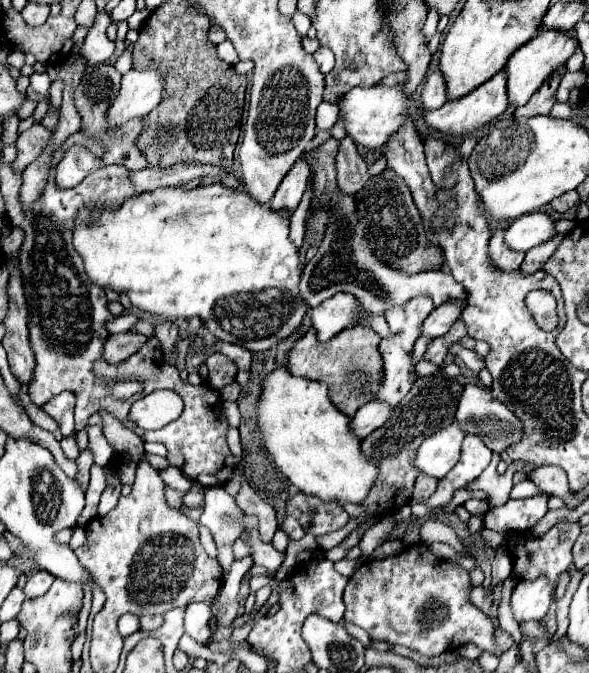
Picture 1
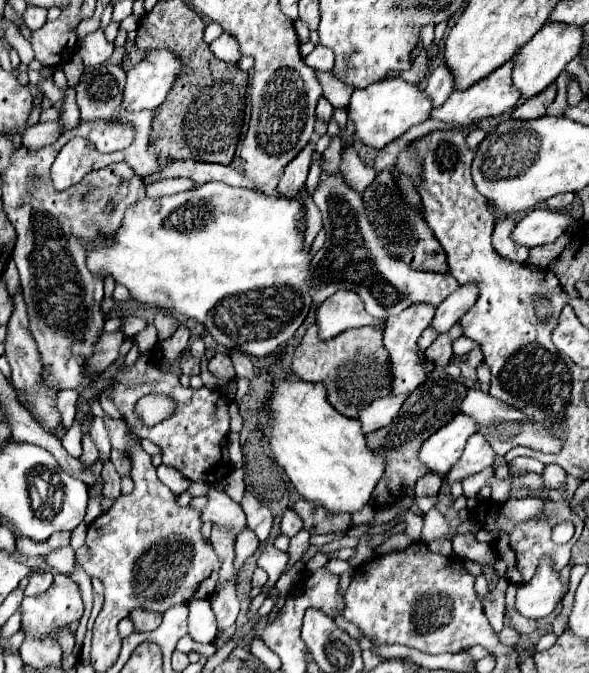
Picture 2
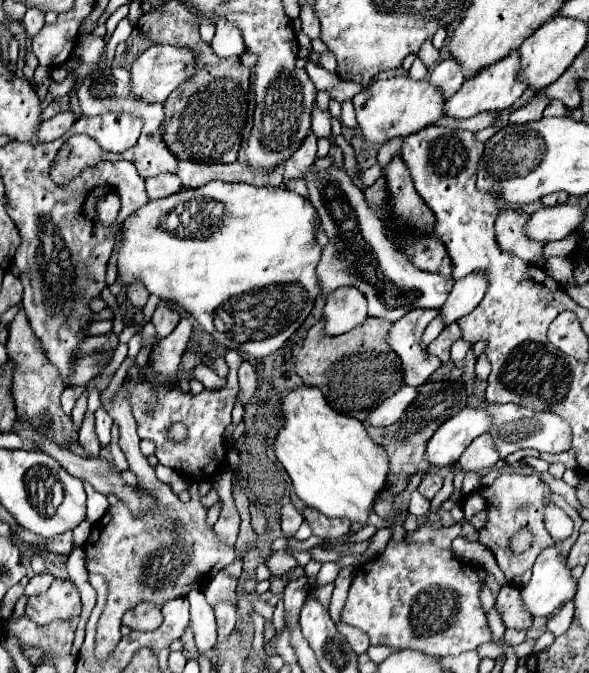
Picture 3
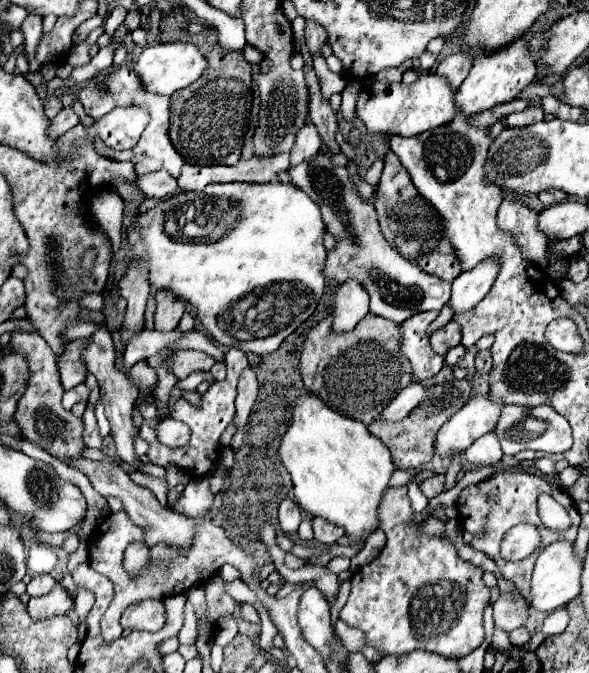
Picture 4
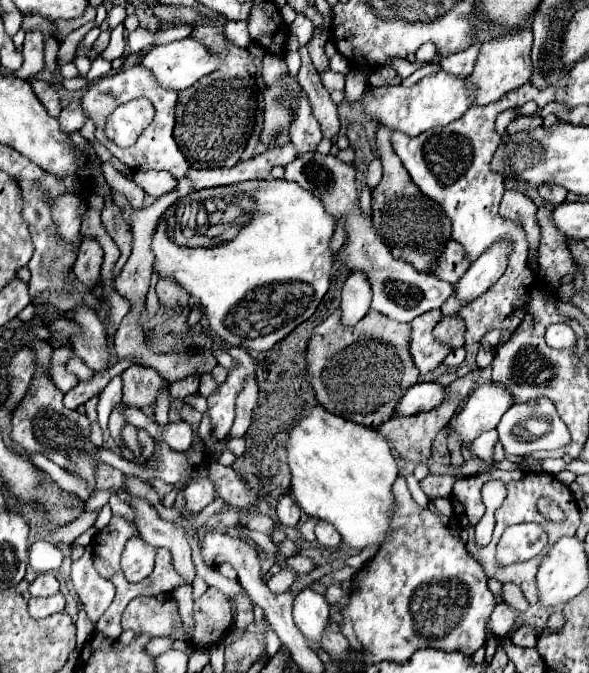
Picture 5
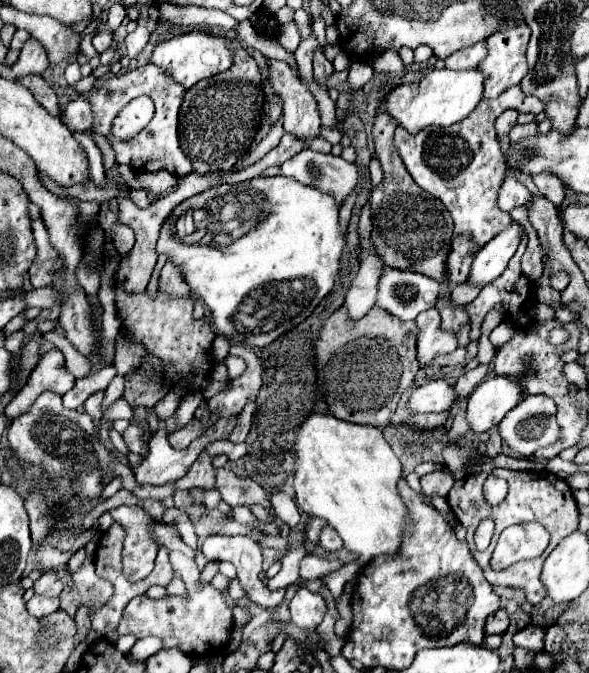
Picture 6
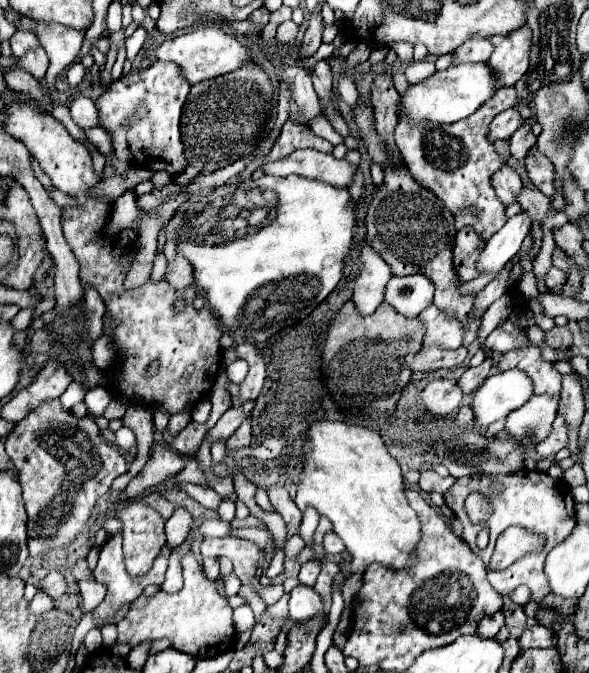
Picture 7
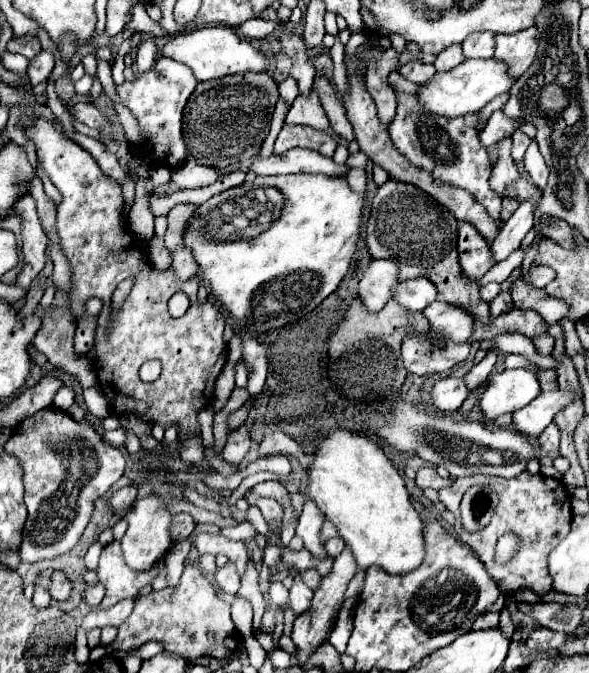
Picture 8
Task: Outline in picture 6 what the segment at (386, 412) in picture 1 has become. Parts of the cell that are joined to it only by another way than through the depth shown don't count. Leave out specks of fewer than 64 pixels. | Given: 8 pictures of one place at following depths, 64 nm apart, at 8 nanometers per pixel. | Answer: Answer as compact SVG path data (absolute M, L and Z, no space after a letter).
M430 380L412 390L406 408L410 412L442 412L454 404L454 390L444 380Z

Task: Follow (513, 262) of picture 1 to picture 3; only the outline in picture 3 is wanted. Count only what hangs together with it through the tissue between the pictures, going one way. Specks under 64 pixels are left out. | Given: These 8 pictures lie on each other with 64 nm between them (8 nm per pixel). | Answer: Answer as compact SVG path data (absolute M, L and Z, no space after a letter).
M502 208L496 218L496 242L504 252L512 252L514 256L534 264L544 266L546 258L542 256L544 242L528 240L522 232L528 222L528 214L518 208Z

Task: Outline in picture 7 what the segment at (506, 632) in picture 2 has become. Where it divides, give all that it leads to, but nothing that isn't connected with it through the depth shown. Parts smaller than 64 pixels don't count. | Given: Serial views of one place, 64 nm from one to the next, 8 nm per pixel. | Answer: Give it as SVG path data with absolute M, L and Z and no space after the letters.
M536 624L536 626L530 626L526 628L520 638L520 648L552 648L556 646L556 638L552 636L552 630L542 626L542 624Z

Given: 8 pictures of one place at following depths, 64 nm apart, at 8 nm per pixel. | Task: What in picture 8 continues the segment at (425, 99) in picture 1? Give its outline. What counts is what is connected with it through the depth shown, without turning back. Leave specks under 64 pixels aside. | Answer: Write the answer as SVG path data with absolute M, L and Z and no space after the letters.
M480 32L472 34L462 42L462 54L464 58L492 58L494 56L494 34L492 32Z

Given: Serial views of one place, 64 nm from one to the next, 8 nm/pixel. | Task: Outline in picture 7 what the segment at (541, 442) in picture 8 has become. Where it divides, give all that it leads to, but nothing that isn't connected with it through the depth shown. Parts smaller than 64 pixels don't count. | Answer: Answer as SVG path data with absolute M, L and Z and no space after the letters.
M558 416L554 420L552 432L550 432L546 444L538 444L536 452L540 454L540 458L548 458L548 456L554 456L558 450L562 450L566 444L568 444L568 422L564 416Z

